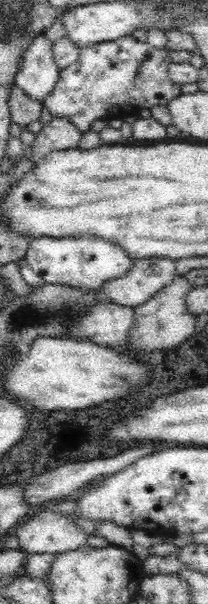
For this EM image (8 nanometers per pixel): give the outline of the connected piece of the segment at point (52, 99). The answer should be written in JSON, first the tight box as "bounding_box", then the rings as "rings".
{"bounding_box":[43,37,182,133],"rings":[[[121,37],[117,40],[103,41],[84,46],[79,49],[77,62],[60,70],[59,81],[53,92],[47,96],[43,107],[55,117],[65,117],[72,121],[82,133],[91,130],[91,124],[99,119],[123,118],[128,114],[138,114],[144,108],[166,106],[175,97],[182,96],[182,86],[173,83],[168,75],[171,63],[169,51],[158,48],[131,37]]]}

